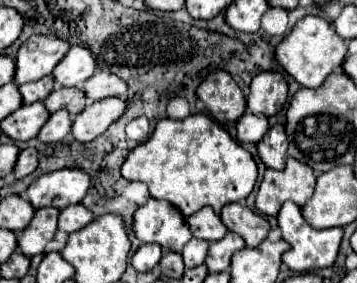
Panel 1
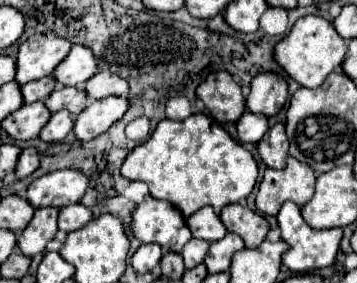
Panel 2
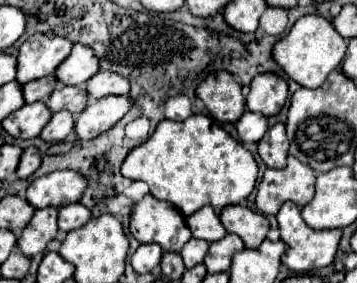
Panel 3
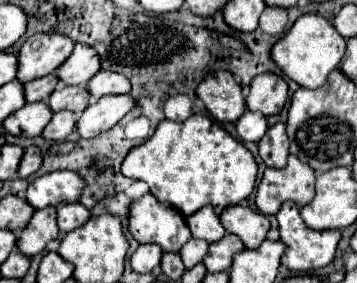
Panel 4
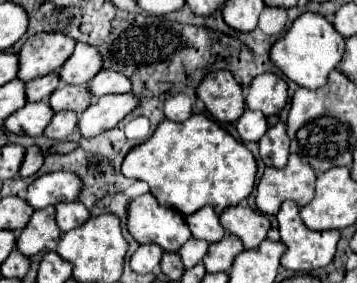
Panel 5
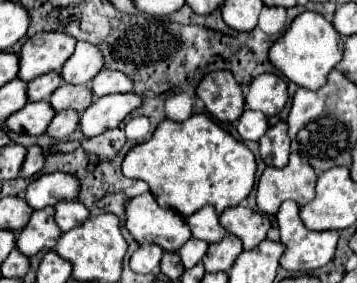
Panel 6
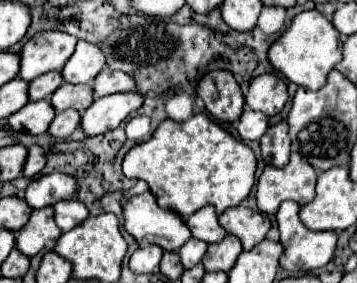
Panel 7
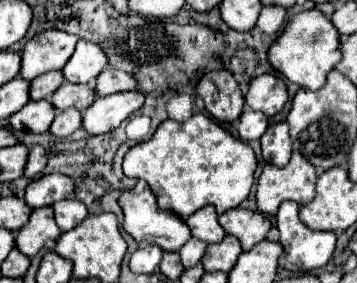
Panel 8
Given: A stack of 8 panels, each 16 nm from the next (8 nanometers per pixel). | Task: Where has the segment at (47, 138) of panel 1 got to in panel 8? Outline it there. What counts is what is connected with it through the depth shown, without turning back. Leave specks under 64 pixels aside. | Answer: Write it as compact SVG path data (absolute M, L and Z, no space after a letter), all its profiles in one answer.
M68 108L68 110L56 114L48 132L58 138L68 138L74 130L80 128L80 120L82 120L82 114L76 112L76 108Z

